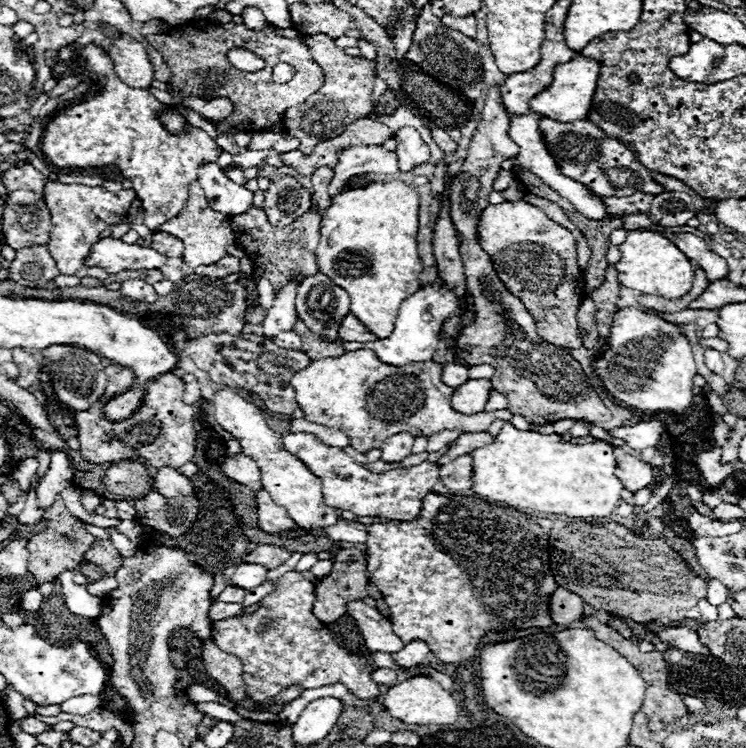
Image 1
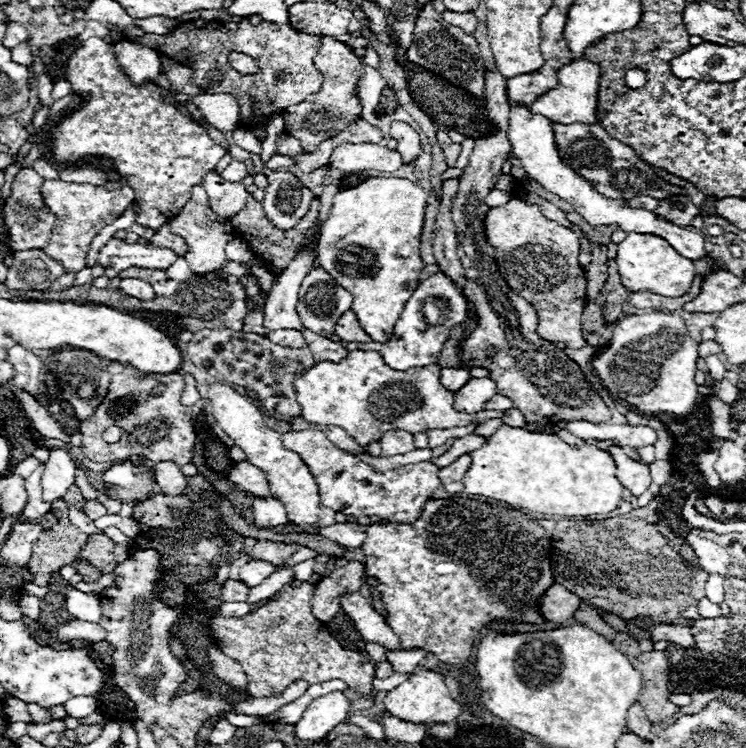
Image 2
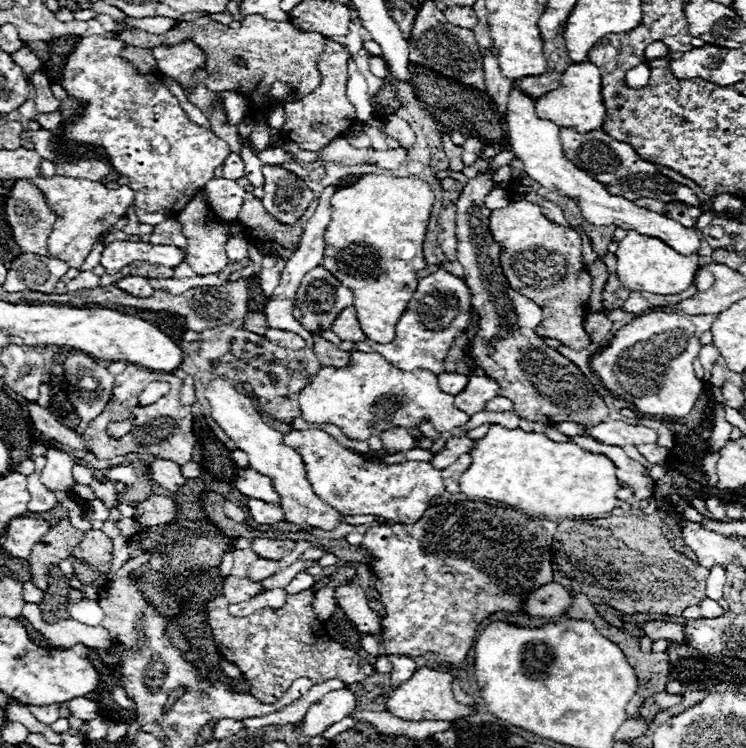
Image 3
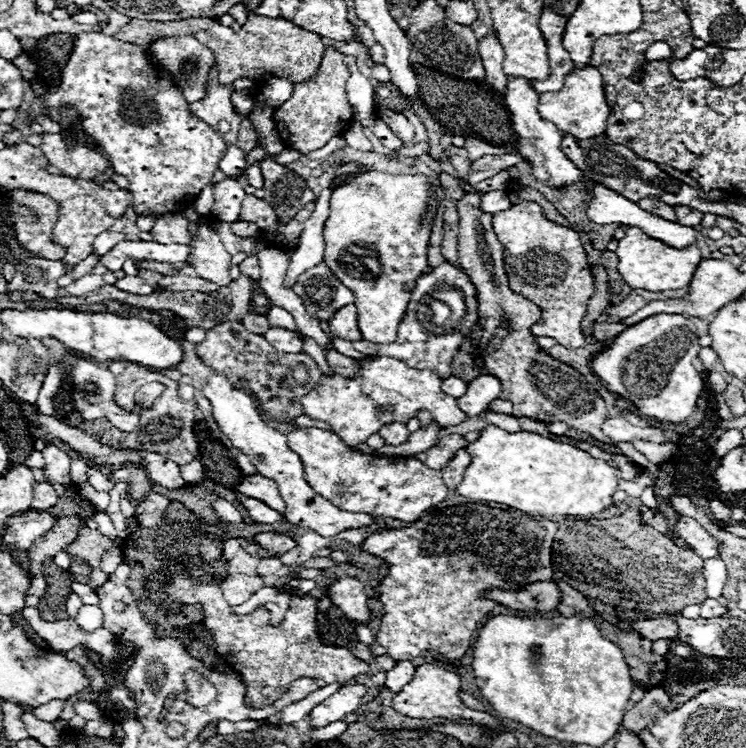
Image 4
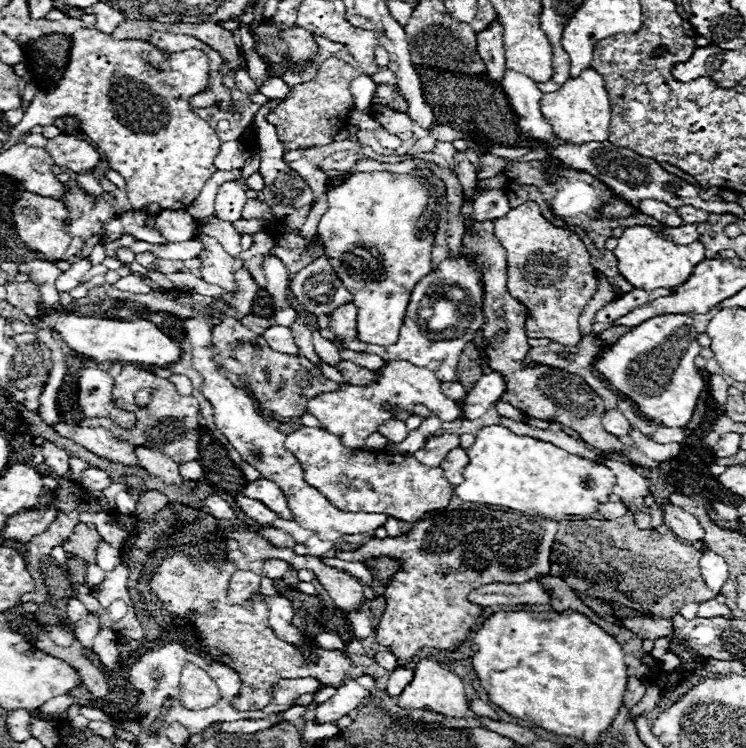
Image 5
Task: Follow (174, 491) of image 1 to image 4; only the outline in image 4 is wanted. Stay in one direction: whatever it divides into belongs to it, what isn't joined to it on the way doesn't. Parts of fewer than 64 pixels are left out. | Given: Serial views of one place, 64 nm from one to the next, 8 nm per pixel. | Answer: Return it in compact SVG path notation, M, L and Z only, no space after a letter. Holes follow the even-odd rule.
M142 452L142 466L146 468L148 478L152 482L156 482L158 486L164 486L168 490L176 490L186 484L180 476L178 464L156 454L156 452Z

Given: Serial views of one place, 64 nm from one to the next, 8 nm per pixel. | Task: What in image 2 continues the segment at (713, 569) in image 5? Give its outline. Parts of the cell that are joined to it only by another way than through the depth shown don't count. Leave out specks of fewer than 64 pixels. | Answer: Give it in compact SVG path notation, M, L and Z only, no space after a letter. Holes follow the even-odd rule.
M718 574L708 576L706 582L706 598L714 604L722 604L724 602L724 578L720 578Z

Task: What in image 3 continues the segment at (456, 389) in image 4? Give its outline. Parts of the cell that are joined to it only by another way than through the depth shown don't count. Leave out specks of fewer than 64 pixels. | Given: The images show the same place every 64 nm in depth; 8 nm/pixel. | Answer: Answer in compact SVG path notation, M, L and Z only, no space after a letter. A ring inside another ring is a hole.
M442 372L442 374L438 374L438 384L444 392L450 392L450 394L456 396L468 384L468 376L466 374L456 374L456 372Z

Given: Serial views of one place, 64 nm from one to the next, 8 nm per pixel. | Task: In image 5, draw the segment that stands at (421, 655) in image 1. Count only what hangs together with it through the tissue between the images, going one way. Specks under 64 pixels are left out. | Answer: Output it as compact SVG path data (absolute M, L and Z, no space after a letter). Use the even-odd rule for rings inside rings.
M398 666L398 668L390 674L390 678L388 678L388 682L386 682L386 694L398 696L398 694L412 682L412 678L414 678L414 672L412 672L410 668Z

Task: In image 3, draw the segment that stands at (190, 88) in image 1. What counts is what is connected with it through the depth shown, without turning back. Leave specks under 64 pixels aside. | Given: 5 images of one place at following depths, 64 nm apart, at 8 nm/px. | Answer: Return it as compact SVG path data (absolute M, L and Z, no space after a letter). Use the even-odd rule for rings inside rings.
M253 14L246 16L240 28L236 30L220 22L214 22L210 18L198 18L194 22L178 22L166 34L148 34L144 30L132 28L132 30L122 32L120 40L124 40L130 46L144 46L144 48L192 40L198 48L206 52L204 70L208 72L208 76L204 80L204 86L208 86L214 92L232 90L232 92L242 94L250 106L248 116L256 116L260 112L274 108L274 98L270 96L270 88L276 80L290 86L290 92L284 100L280 100L280 106L296 102L320 86L320 72L316 68L316 62L324 48L326 38L316 32L296 30L290 22L274 22L274 20L266 20L260 15ZM234 56L242 56L248 66L238 68L234 64Z

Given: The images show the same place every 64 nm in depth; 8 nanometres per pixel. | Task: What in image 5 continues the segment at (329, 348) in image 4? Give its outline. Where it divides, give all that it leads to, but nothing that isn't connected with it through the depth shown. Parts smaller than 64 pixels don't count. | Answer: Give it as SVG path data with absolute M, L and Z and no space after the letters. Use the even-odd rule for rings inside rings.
M340 360L336 368L342 372L344 380L350 382L350 384L368 384L368 382L374 380L374 374L370 370L362 368L362 366L358 366L350 360Z

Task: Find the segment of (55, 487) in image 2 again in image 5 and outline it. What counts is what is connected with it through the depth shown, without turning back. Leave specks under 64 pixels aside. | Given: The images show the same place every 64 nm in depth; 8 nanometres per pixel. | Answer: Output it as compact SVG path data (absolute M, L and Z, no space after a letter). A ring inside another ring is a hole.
M44 442L42 444L42 454L44 454L44 460L46 460L52 474L62 478L68 472L68 454L62 448L58 448L52 442Z

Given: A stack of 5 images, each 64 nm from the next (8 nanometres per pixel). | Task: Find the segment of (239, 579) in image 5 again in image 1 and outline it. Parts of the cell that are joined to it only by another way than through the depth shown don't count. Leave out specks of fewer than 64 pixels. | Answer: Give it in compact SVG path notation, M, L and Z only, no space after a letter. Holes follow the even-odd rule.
M226 586L222 594L216 598L218 602L230 602L230 604L240 604L244 600L244 590L236 586Z

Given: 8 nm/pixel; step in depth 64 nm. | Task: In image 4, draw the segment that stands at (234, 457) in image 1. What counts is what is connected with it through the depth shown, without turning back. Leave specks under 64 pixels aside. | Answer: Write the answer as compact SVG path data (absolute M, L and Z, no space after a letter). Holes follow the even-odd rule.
M252 474L252 476L244 476L242 482L238 484L238 492L242 492L248 498L256 498L262 500L264 504L268 504L270 508L278 510L284 514L284 500L278 492L276 482L260 476L260 474Z

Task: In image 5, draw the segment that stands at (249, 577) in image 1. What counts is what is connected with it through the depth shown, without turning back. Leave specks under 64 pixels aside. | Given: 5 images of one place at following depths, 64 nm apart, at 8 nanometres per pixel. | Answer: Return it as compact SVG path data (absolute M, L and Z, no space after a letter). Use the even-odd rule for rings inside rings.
M266 560L264 566L262 566L262 576L268 576L268 578L282 578L284 572L286 572L288 564L284 560Z

